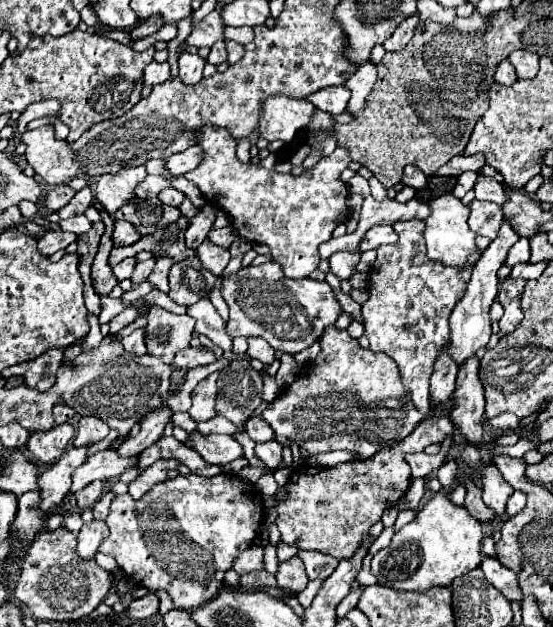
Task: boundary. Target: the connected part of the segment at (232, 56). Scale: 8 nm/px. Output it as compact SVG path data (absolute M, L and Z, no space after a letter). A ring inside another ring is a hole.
M227 42L227 52L229 52L227 62L229 62L229 64L235 64L235 62L239 62L239 60L243 58L245 46L241 46L241 44L237 44L237 42Z

